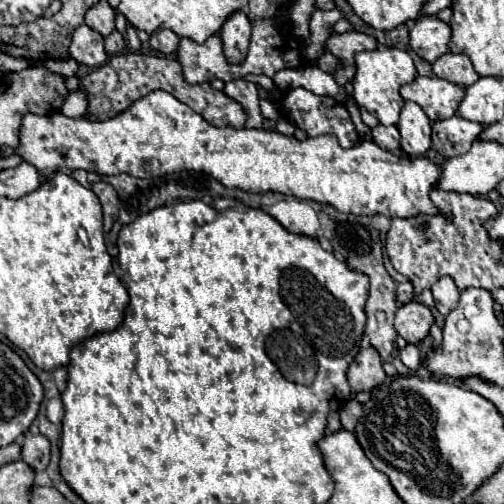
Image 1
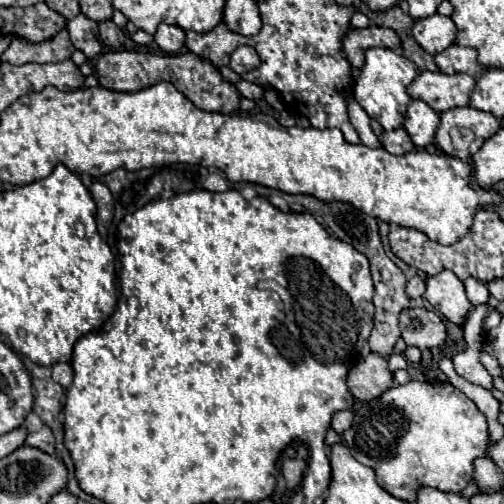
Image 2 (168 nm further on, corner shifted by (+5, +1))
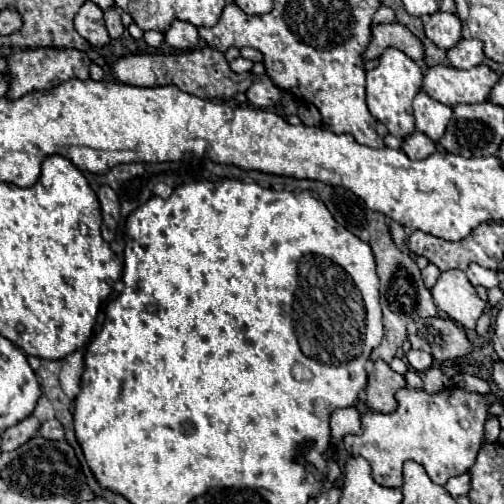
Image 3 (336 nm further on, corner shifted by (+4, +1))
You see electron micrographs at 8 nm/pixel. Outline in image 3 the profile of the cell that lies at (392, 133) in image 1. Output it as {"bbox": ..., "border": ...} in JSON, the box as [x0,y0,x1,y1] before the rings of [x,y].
{"bbox":[401,131,437,159],"border":[[[415,131],[415,133],[411,133],[409,137],[403,139],[401,151],[409,159],[421,159],[421,157],[429,157],[429,153],[435,153],[437,145],[433,141],[429,141],[429,137],[425,137],[423,133]]]}

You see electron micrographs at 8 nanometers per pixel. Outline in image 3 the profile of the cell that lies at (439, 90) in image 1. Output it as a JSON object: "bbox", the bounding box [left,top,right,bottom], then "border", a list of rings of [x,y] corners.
{"bbox":[421,65,499,107],"border":[[[435,65],[425,71],[421,91],[425,91],[435,101],[453,107],[457,103],[487,101],[489,91],[497,81],[499,75],[485,65],[477,65],[467,71]]]}

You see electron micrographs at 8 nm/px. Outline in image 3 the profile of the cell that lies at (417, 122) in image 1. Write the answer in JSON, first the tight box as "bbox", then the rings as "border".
{"bbox":[413,91,453,143],"border":[[[423,91],[417,93],[417,97],[413,101],[413,111],[415,111],[415,127],[417,127],[417,131],[425,133],[435,143],[445,133],[445,127],[447,127],[451,115],[453,115],[451,107],[431,99]]]}

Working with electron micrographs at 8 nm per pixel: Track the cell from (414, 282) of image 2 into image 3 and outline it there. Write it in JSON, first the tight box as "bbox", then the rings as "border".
{"bbox":[421,265,439,289],"border":[[[427,265],[423,271],[421,271],[421,277],[423,277],[423,283],[427,289],[431,289],[439,277],[439,269],[435,265]]]}

